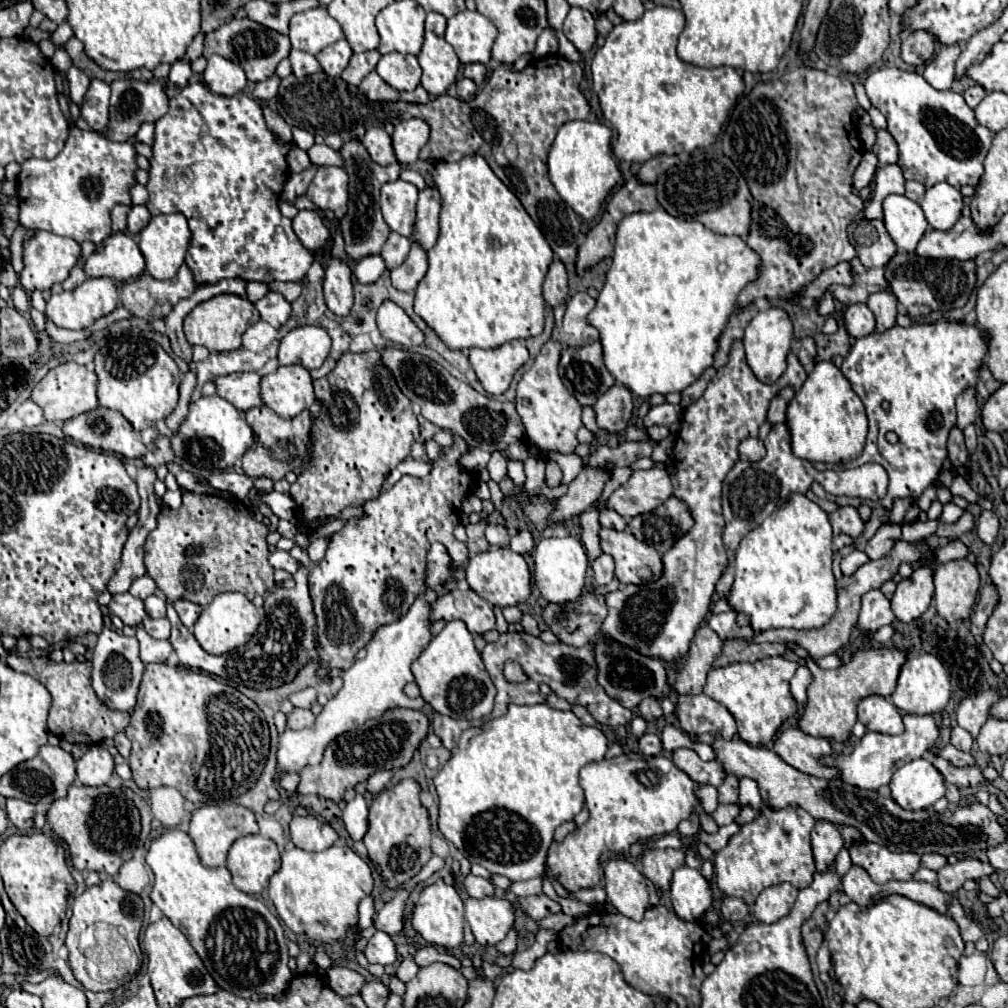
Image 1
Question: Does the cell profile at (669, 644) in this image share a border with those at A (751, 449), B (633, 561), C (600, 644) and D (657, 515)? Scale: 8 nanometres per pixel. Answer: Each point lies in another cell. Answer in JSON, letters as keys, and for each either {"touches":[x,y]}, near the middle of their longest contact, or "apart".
{"A":{"touches":[741,441]},"B":{"touches":[650,582]},"C":{"touches":[631,646]},"D":{"touches":[692,521]}}

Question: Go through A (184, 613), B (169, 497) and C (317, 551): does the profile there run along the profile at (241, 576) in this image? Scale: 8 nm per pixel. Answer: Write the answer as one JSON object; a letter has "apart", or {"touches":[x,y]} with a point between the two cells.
{"A":{"touches":[190,601]},"B":{"touches":[174,508]},"C":"apart"}

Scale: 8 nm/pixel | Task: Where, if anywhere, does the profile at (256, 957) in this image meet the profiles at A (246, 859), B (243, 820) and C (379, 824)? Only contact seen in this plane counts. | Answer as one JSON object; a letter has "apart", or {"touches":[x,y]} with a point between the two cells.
{"A":{"touches":[237,886]},"B":{"touches":[198,854]},"C":"apart"}

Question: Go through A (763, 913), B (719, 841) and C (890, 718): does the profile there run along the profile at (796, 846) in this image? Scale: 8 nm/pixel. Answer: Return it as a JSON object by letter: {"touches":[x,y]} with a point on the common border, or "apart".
{"A":{"touches":[773,885]},"B":{"touches":[728,840]},"C":"apart"}

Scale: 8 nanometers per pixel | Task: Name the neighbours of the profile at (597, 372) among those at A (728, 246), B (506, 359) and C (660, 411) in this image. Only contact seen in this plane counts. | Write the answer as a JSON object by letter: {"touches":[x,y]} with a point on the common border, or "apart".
{"A":{"touches":[604,362]},"B":"apart","C":"apart"}

